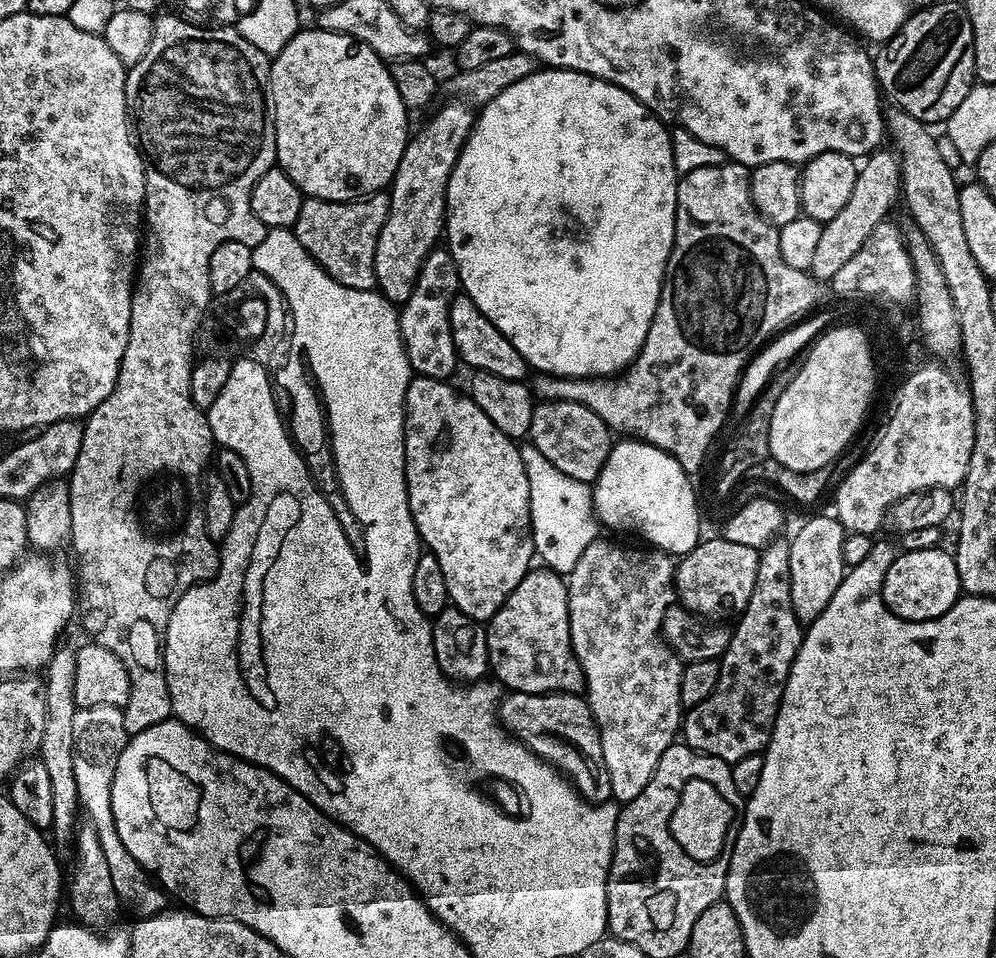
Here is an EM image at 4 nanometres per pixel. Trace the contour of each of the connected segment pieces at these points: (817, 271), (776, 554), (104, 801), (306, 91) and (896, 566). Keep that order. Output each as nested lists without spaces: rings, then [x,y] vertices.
[[[877,149],[861,163],[849,201],[838,210],[834,218],[821,225],[822,235],[820,241],[817,241],[810,274],[818,281],[830,282],[834,274],[838,274],[862,248],[873,230],[889,217],[887,214],[895,202],[897,204],[900,195],[900,161],[891,149]]]
[[[779,536],[765,548],[759,549],[758,578],[754,582],[754,594],[746,610],[740,613],[732,628],[730,646],[719,660],[684,664],[682,674],[681,705],[687,711],[682,716],[682,740],[695,752],[735,762],[763,753],[767,748],[776,715],[782,702],[784,687],[790,674],[790,666],[804,640],[805,629],[794,614],[794,602],[790,602],[790,542]]]
[[[114,706],[77,709],[74,718],[74,774],[78,778],[80,807],[92,829],[98,834],[98,842],[102,845],[102,854],[106,854],[106,863],[110,866],[114,890],[118,890],[121,905],[128,907],[129,904],[137,912],[135,915],[143,918],[165,911],[169,907],[169,897],[163,888],[154,883],[147,870],[134,862],[134,858],[130,858],[130,850],[122,846],[122,838],[118,838],[118,830],[114,826],[112,783],[118,758],[121,757],[127,741],[123,709]]]
[[[315,26],[305,27],[296,32],[280,53],[271,61],[268,70],[267,95],[270,97],[270,124],[276,137],[276,158],[279,167],[300,187],[305,197],[318,200],[358,200],[371,196],[373,192],[387,189],[398,170],[398,162],[402,162],[402,154],[408,145],[410,127],[408,128],[409,109],[404,107],[402,98],[398,98],[398,86],[394,86],[394,78],[389,65],[381,60],[365,40],[355,40],[341,32],[327,32]]]
[[[943,547],[901,551],[895,562],[886,570],[882,586],[884,604],[892,613],[903,620],[937,620],[949,612],[962,595],[958,566],[951,551],[943,552]]]

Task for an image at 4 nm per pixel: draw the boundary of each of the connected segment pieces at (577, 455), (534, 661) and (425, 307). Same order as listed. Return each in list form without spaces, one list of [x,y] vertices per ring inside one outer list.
[[[546,400],[533,407],[527,439],[544,457],[550,458],[562,474],[570,474],[570,478],[578,478],[586,485],[598,478],[614,443],[608,424],[602,422],[594,410],[565,400]]]
[[[540,567],[525,574],[504,605],[487,621],[490,672],[513,692],[580,694],[585,691],[584,672],[570,642],[568,586],[559,571]]]
[[[444,246],[433,248],[430,254],[426,254],[426,258],[422,262],[422,270],[414,282],[414,290],[410,294],[410,298],[405,304],[399,305],[398,308],[400,313],[400,337],[404,343],[404,353],[415,375],[447,381],[452,378],[448,376],[455,374],[458,357],[450,330],[450,302],[454,302],[454,298],[460,291],[460,275],[452,253]]]

